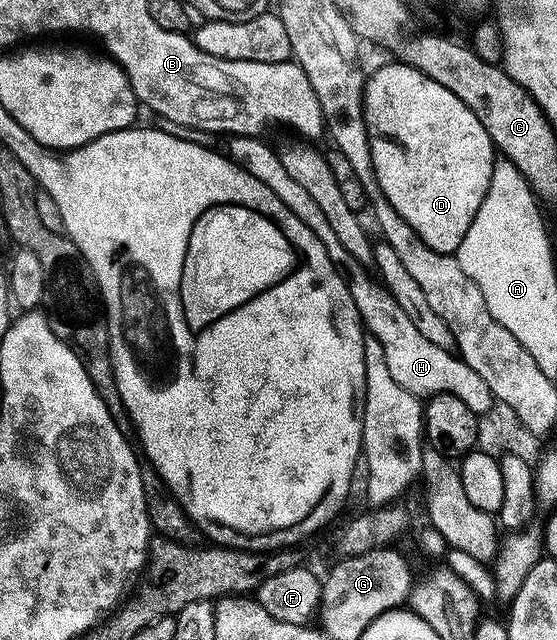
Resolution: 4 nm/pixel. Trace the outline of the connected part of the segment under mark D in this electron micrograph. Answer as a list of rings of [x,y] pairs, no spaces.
[[[390,64],[366,78],[363,92],[367,132],[379,186],[389,203],[393,203],[397,215],[401,215],[433,251],[458,254],[465,235],[469,235],[469,227],[473,227],[473,219],[477,219],[477,211],[481,211],[481,203],[487,198],[497,160],[495,144],[491,142],[489,131],[481,127],[481,119],[477,119],[453,91],[407,65]]]

